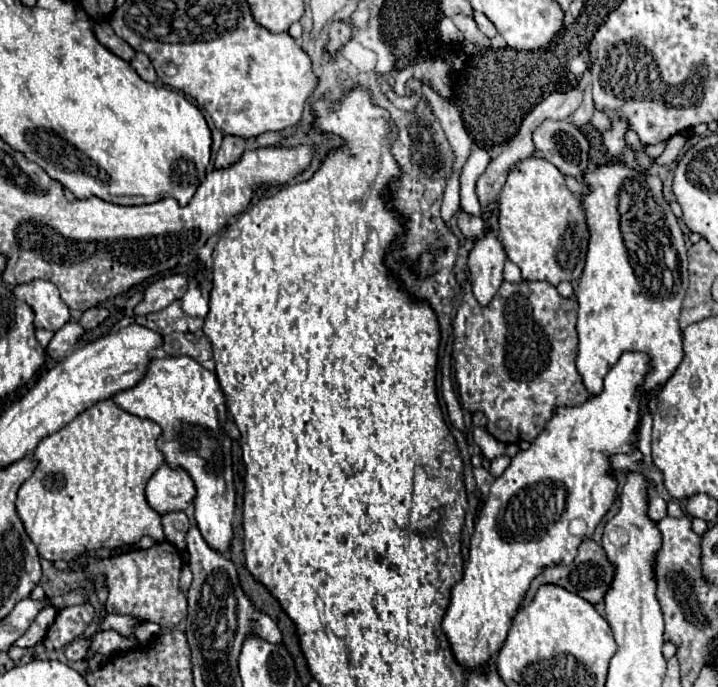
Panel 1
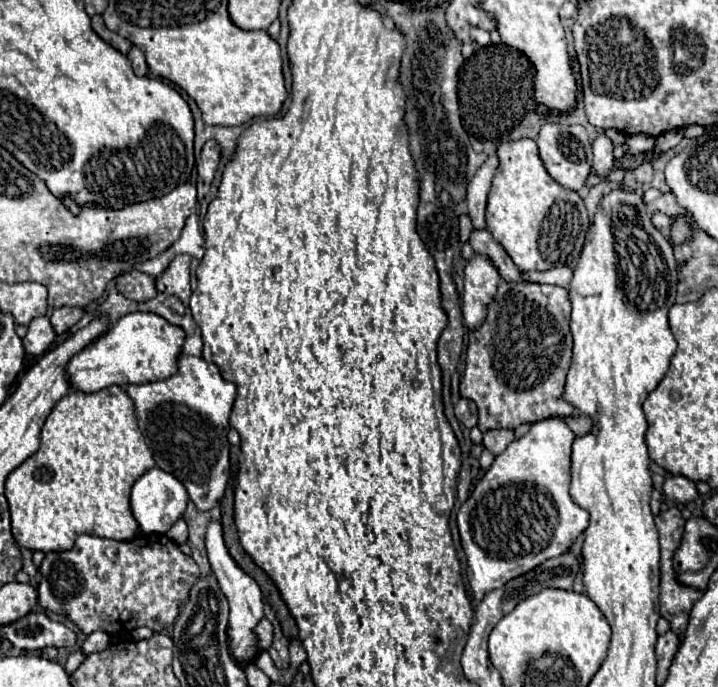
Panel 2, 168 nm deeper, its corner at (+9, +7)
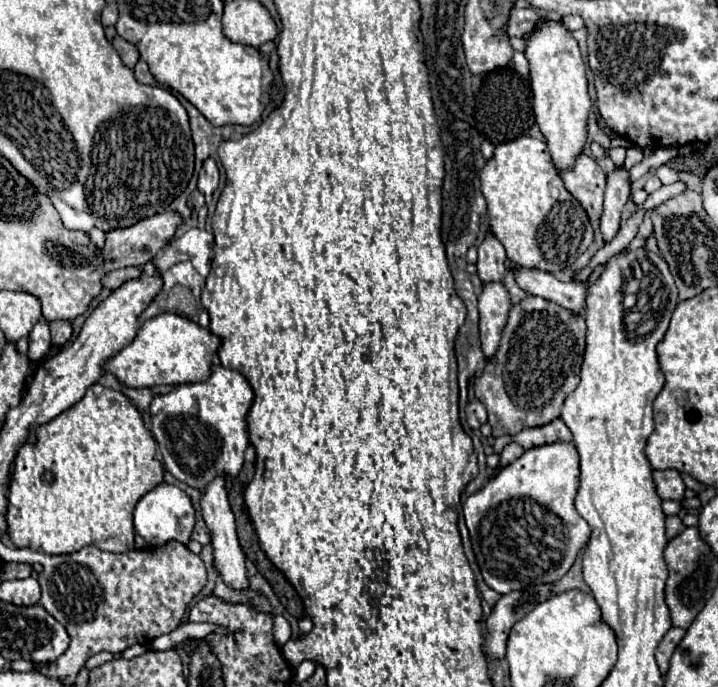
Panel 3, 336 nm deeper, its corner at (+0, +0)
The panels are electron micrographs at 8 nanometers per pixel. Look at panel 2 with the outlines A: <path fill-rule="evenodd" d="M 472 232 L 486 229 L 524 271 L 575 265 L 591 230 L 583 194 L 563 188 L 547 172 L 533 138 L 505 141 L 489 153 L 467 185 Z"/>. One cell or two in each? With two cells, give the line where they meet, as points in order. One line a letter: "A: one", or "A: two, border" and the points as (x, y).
A: two, border (494, 153), (498, 163), (492, 175), (486, 196), (486, 228)

